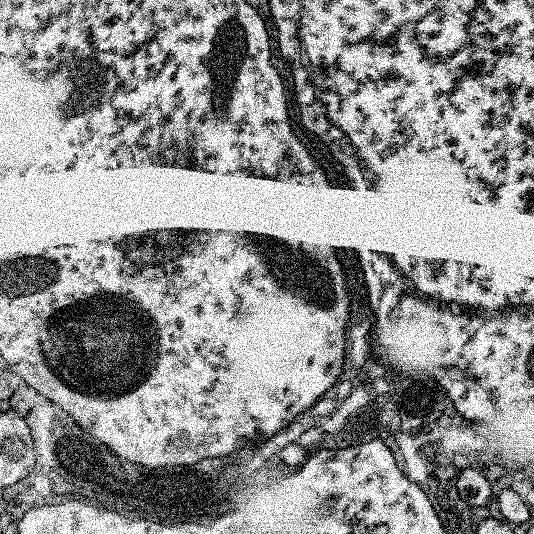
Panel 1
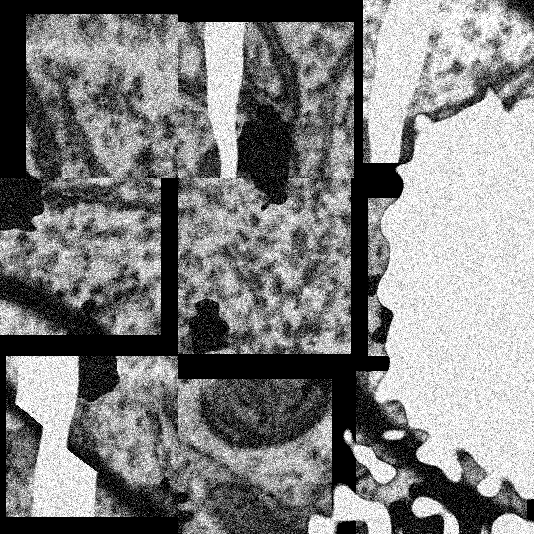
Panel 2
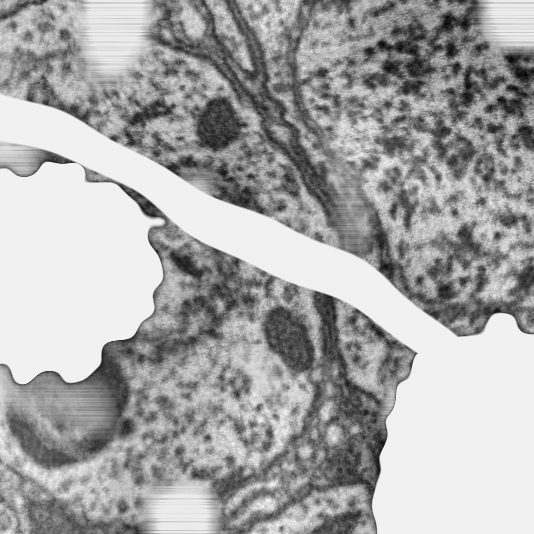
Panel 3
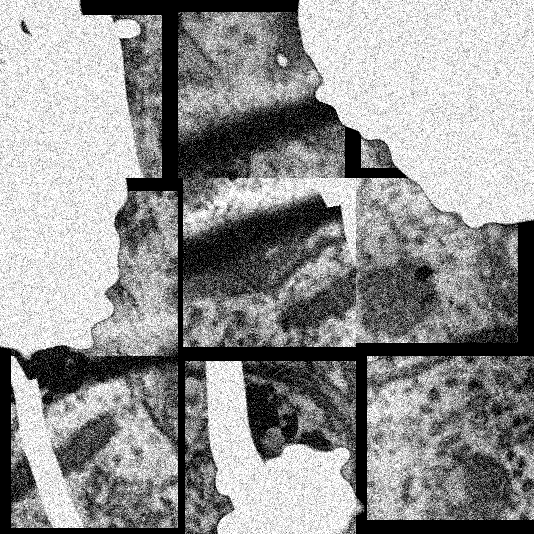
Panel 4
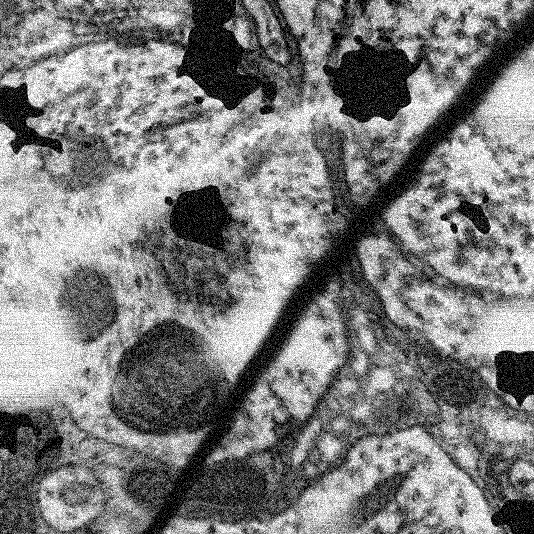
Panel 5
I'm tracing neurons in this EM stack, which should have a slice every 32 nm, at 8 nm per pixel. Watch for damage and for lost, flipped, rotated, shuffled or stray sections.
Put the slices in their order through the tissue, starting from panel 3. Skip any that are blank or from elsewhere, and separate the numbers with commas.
3, 4, 2, 5, 1

